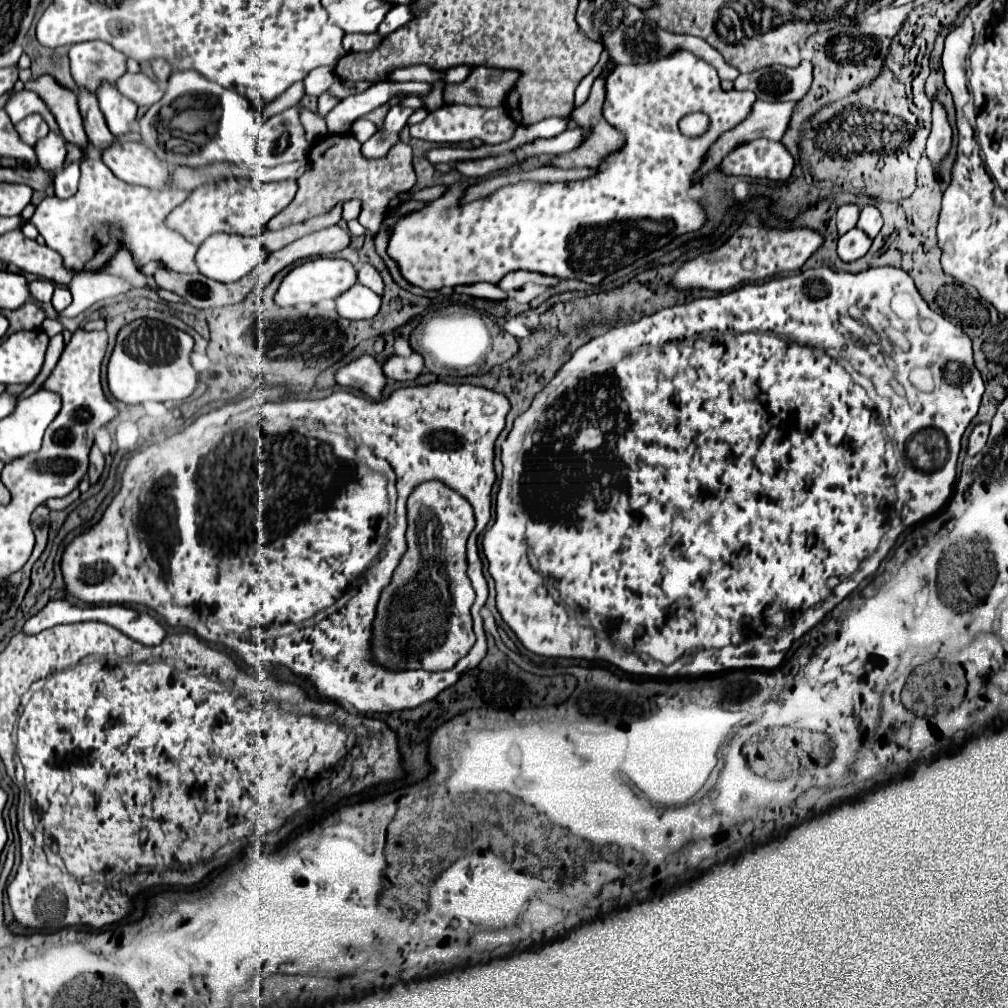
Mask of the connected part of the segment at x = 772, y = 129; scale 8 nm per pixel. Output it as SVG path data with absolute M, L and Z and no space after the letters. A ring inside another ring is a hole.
M757 100L751 106L751 116L747 116L747 120L743 120L743 124L731 128L731 132L723 132L723 136L719 136L719 140L715 140L711 150L707 150L707 156L703 158L703 164L697 170L697 180L699 180L699 176L703 176L709 170L713 170L715 166L719 166L723 156L727 156L727 152L731 152L731 148L737 148L739 144L745 144L745 142L751 142L757 138L781 140L787 130L793 108L795 108L795 102Z

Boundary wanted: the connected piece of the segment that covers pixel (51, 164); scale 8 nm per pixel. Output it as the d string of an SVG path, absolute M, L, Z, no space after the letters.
M49 132L43 140L39 140L39 144L33 144L33 148L35 148L35 154L37 154L39 166L43 166L47 172L57 174L57 172L63 170L65 156L67 156L63 138Z

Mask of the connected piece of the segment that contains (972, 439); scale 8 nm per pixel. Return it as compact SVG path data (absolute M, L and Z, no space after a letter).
M977 424L969 436L969 446L967 446L967 454L975 456L987 442L987 434L989 434L989 424Z

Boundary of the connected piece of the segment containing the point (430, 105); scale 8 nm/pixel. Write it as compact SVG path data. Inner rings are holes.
M431 84L431 92L427 96L423 96L427 110L437 110L439 106L443 106L443 84Z

